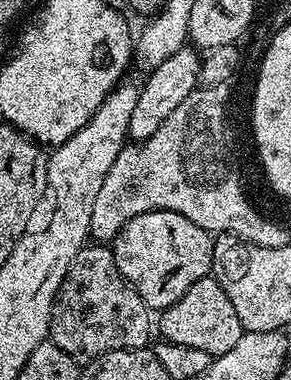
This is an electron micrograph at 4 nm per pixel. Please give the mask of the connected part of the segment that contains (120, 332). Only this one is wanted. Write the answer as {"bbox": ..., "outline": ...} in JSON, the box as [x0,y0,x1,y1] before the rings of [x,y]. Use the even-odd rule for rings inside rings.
{"bbox":[49,243,153,363],"outline":[[[88,243],[69,263],[69,271],[61,283],[61,287],[55,296],[55,302],[51,308],[51,328],[49,340],[61,351],[65,351],[77,363],[86,363],[105,355],[109,351],[121,351],[122,349],[148,348],[152,333],[153,337],[153,313],[147,308],[147,304],[137,295],[137,291],[121,275],[121,271],[115,262],[115,254],[106,244]]]}

